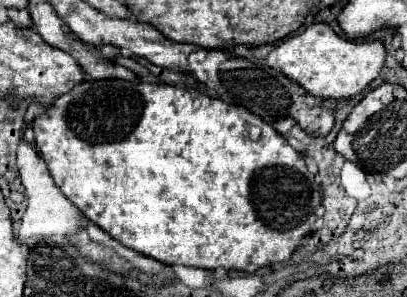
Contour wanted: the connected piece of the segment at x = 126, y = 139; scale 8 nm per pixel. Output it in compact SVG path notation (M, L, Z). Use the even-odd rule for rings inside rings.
M85 80L77 84L65 96L59 96L41 116L33 120L35 144L43 154L43 160L55 180L57 188L99 228L103 228L109 236L113 236L123 246L151 256L163 264L175 266L193 266L193 268L225 268L225 270L241 270L253 274L263 266L271 266L277 262L287 262L293 252L301 246L301 240L307 238L317 220L317 210L321 208L321 190L315 180L315 174L309 172L305 164L305 156L297 152L271 124L263 122L257 114L247 110L245 106L227 104L221 98L209 96L193 96L187 88L177 88L169 84L147 84L147 82L123 82L123 80ZM251 126L261 128L259 140L249 136Z

